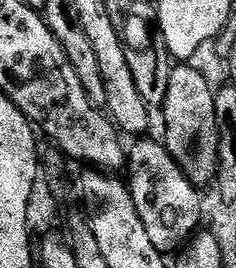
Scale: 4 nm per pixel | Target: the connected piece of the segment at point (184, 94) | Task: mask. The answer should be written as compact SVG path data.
M178 66L170 73L170 85L160 115L166 123L164 143L172 162L186 176L187 185L203 190L215 183L217 174L217 138L210 129L215 93L201 74L190 66Z

